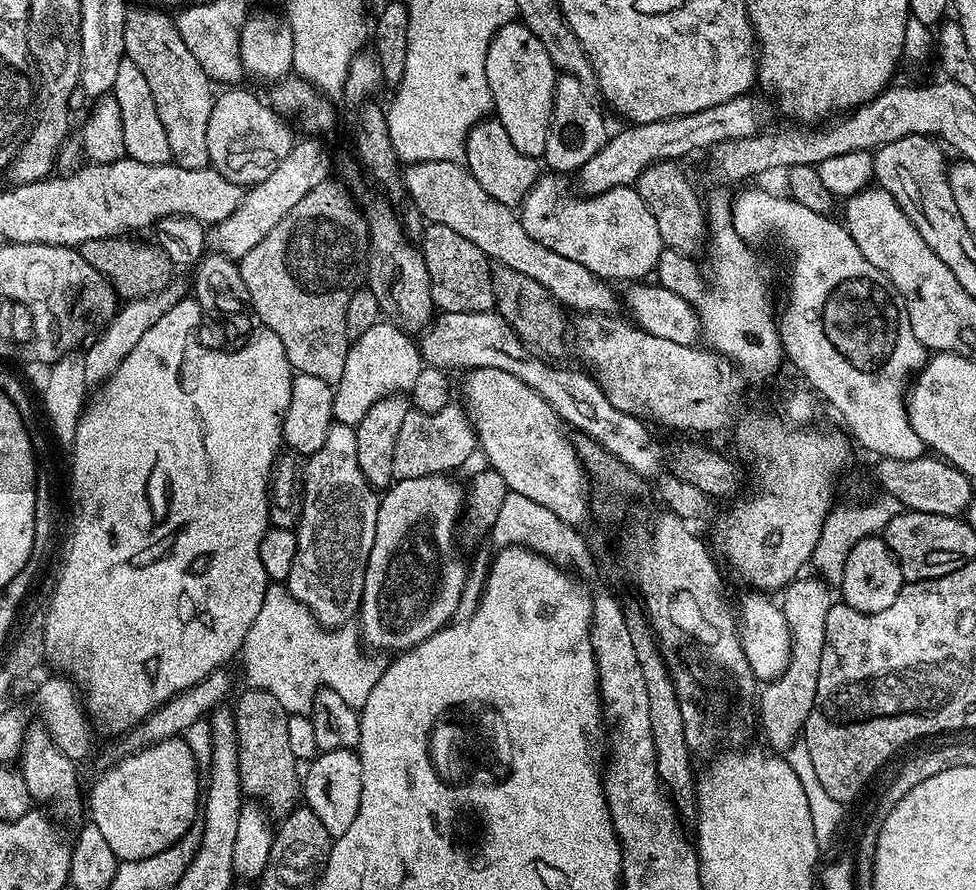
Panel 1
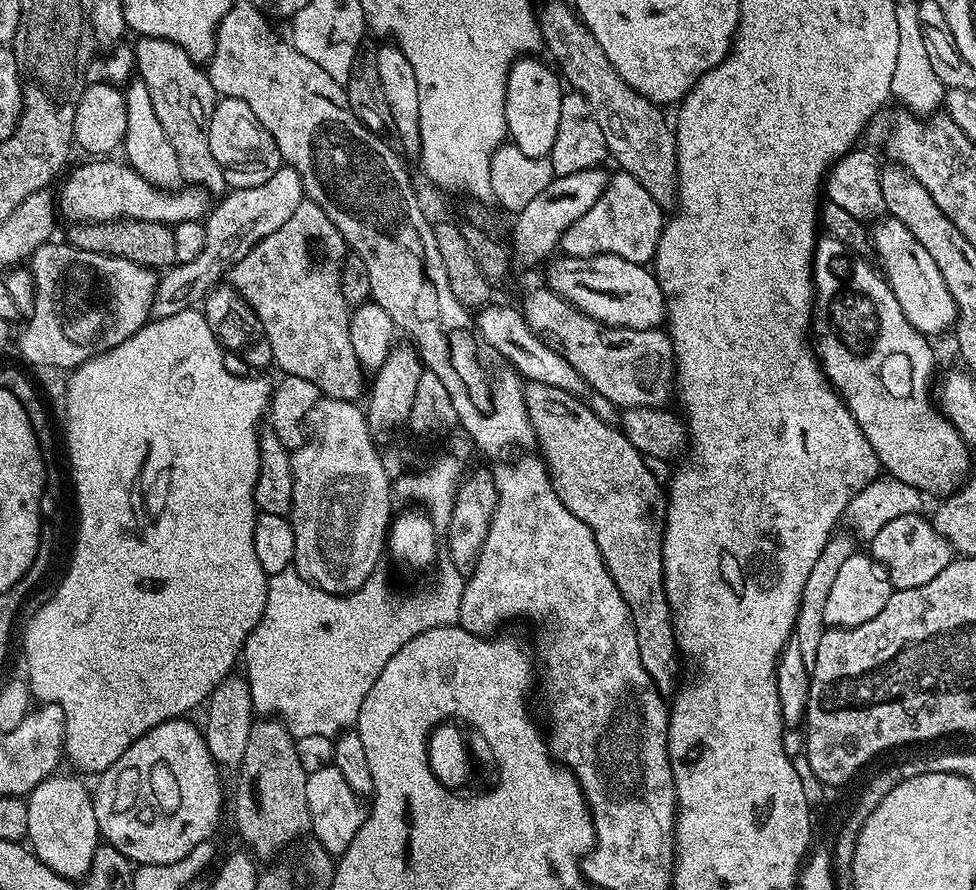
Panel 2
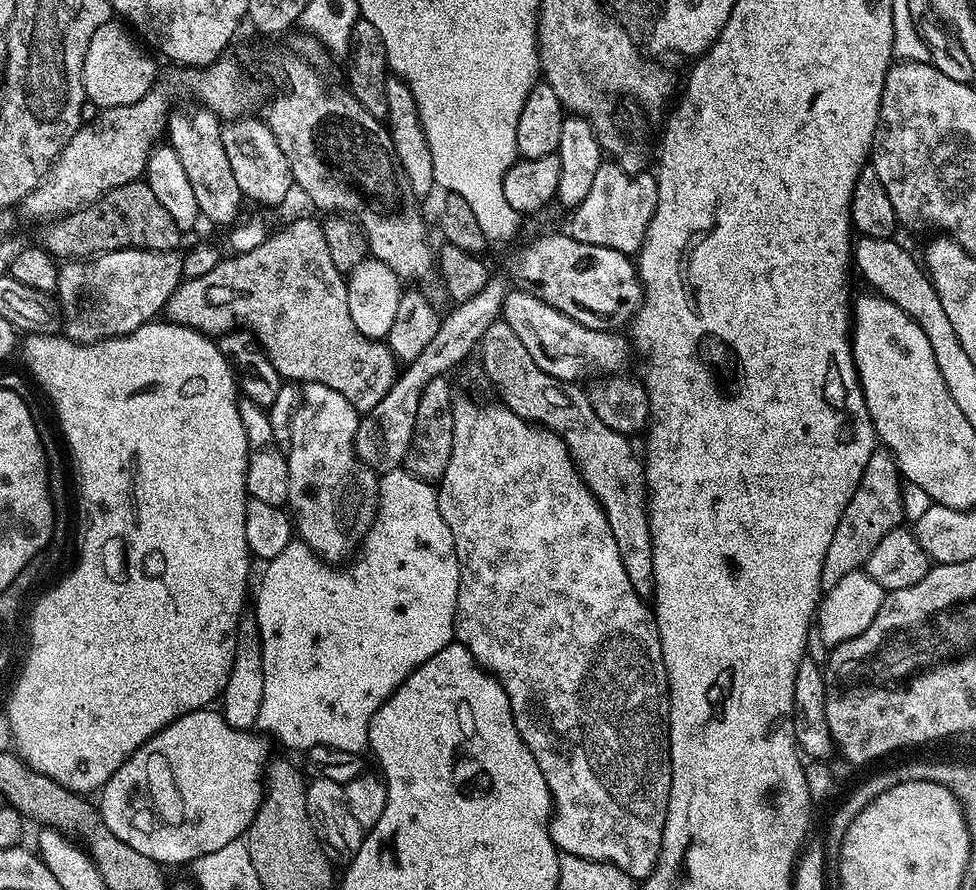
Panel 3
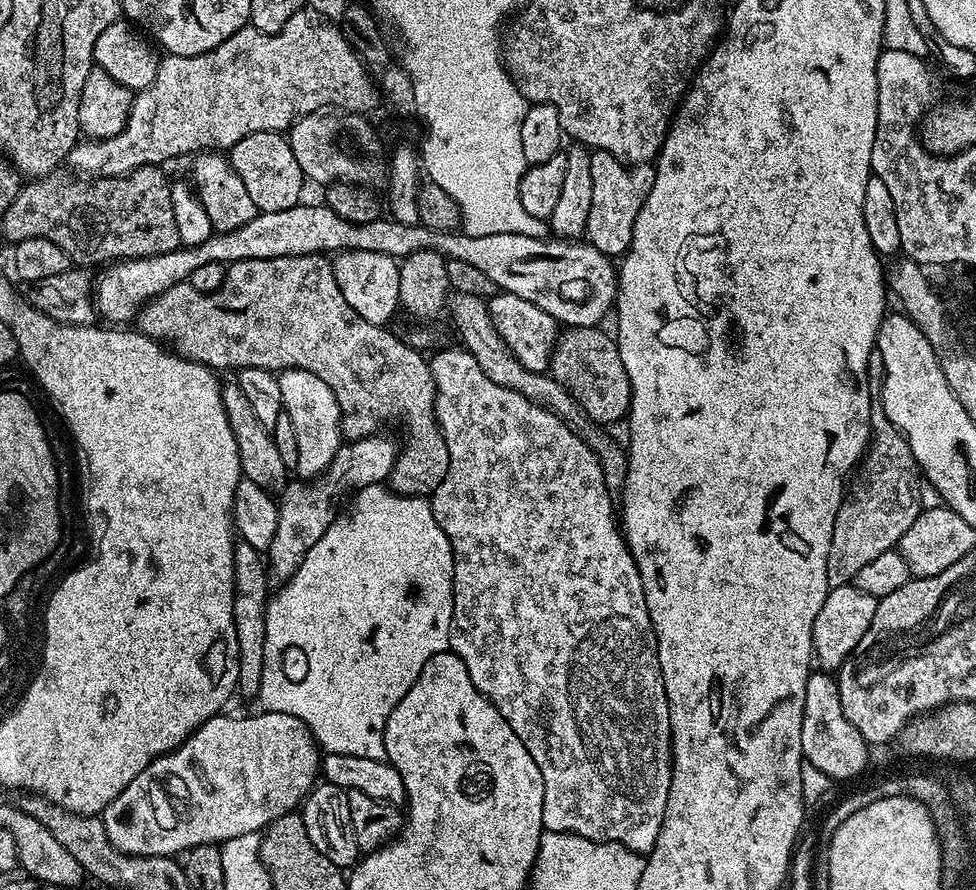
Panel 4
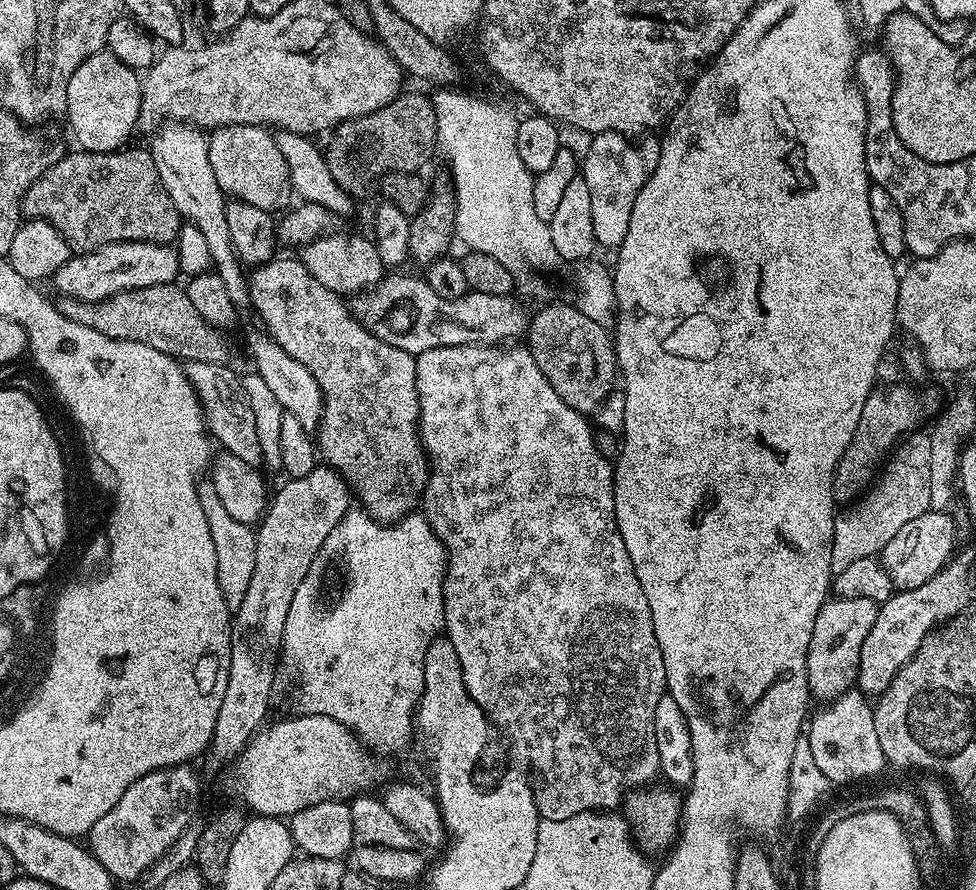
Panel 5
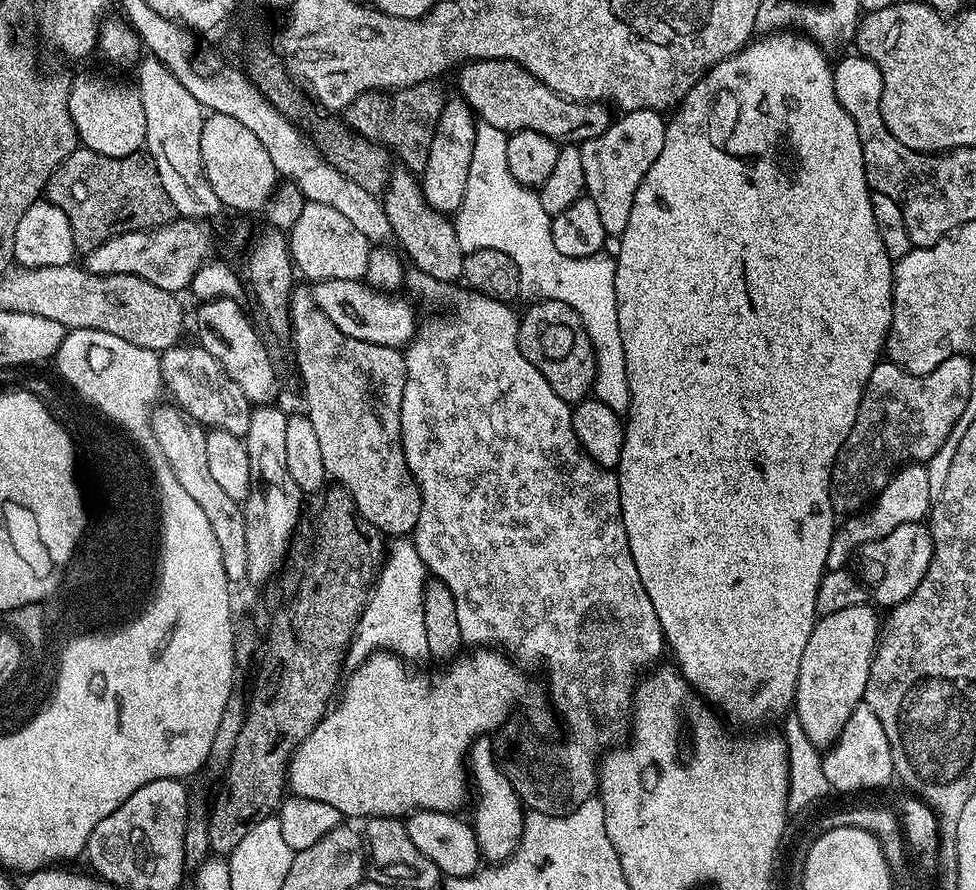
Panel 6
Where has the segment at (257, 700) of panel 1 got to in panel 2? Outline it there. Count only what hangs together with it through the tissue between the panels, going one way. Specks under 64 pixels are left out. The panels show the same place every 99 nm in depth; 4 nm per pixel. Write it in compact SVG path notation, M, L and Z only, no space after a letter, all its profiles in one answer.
M279 718L253 719L250 742L246 742L246 754L238 769L240 777L236 780L236 805L232 808L233 814L236 815L236 828L240 831L241 838L249 844L247 847L253 857L275 858L309 831L310 810L306 806L308 774L298 762L295 739L284 723Z

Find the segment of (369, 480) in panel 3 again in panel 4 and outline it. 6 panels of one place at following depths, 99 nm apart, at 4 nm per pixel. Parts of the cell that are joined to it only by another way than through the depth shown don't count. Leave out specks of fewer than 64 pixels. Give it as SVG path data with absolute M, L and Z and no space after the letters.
M285 368L276 376L278 390L282 390L282 410L294 422L294 436L298 438L298 462L295 471L301 477L315 478L328 470L331 460L342 445L340 407L338 398L318 374L301 368Z

